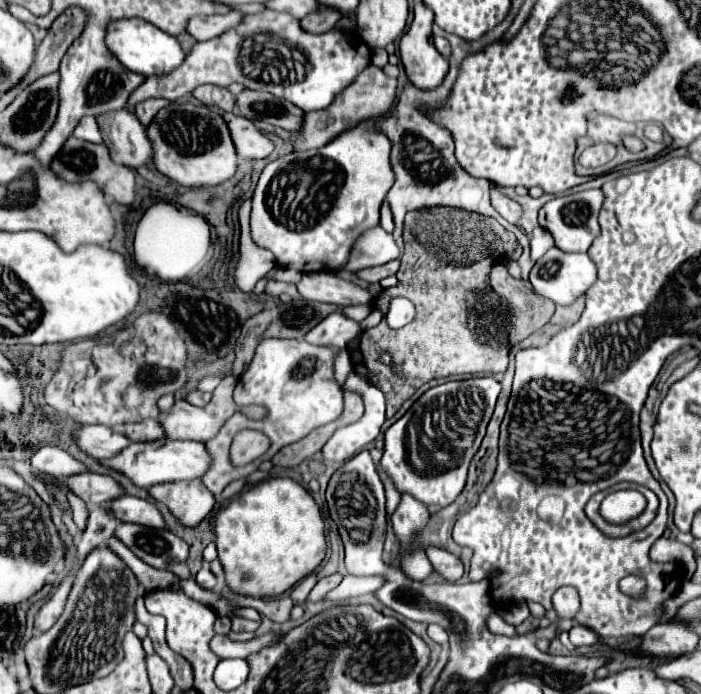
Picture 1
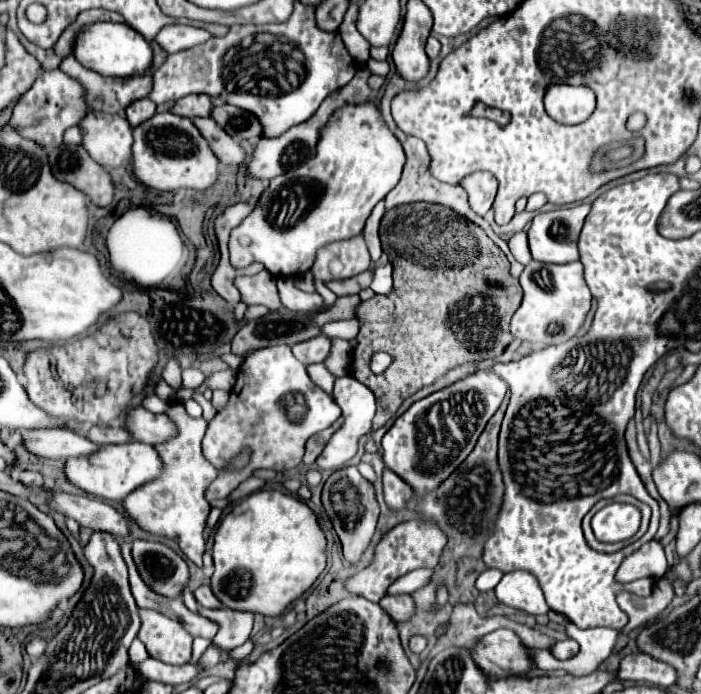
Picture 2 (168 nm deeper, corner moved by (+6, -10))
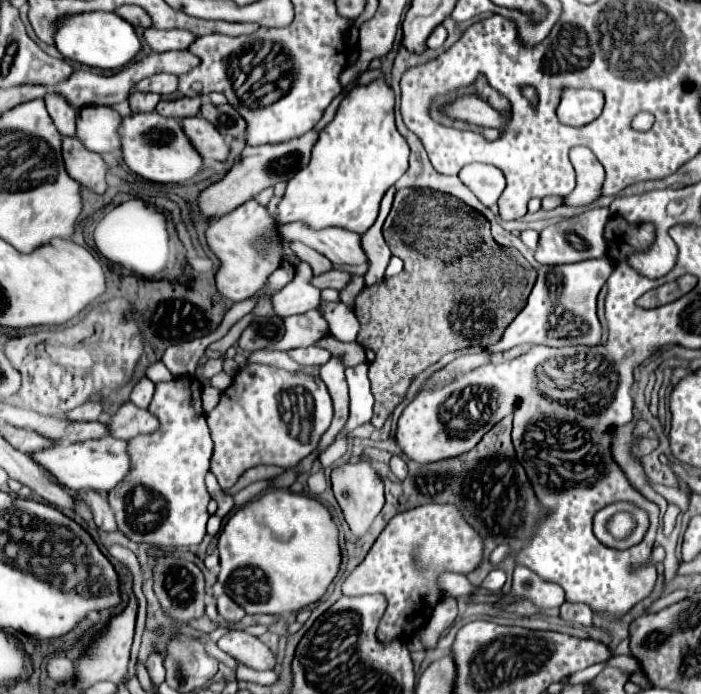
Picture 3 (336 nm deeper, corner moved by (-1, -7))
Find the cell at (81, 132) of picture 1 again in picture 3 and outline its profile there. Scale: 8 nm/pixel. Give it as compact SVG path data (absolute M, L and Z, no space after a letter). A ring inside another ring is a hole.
M49 93L45 97L45 105L47 111L55 123L55 127L59 129L61 135L73 137L75 135L75 121L77 121L77 111L73 111L73 107L69 107L69 103L65 103L63 97Z

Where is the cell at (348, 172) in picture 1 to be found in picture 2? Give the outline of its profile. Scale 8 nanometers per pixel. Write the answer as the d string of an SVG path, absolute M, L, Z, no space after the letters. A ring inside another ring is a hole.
M374 102L342 106L340 110L334 112L330 122L322 126L316 156L298 170L290 170L274 178L260 196L250 218L246 218L238 228L232 230L228 242L230 264L234 268L246 268L254 262L260 262L274 276L300 276L308 272L314 264L314 252L318 250L318 246L362 234L366 218L370 216L372 208L400 180L404 162L406 156L402 144L390 132Z

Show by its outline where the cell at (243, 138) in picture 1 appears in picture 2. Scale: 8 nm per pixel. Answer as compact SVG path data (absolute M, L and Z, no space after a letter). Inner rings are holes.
M194 118L192 122L206 138L210 150L220 160L220 164L238 166L244 162L244 150L240 148L240 144L234 138L230 138L212 118Z

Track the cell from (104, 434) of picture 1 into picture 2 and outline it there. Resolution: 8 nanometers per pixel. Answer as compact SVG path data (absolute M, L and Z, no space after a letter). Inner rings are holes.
M50 428L50 430L20 430L22 446L40 458L76 458L88 456L98 446L86 436L68 430L68 428Z

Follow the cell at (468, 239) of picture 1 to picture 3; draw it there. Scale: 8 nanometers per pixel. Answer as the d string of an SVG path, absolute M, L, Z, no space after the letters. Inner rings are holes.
M431 189L397 191L391 213L383 225L383 235L393 255L403 259L405 269L401 275L385 279L379 285L365 287L353 309L361 323L357 343L375 353L375 359L369 363L368 378L375 395L375 415L371 423L377 429L383 427L393 409L405 399L413 379L429 365L437 363L445 353L465 347L485 349L499 343L505 327L525 307L537 277L535 269L517 249L507 249L493 241L489 221L479 211L447 193Z

